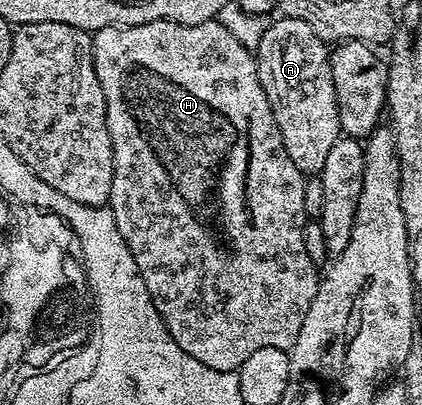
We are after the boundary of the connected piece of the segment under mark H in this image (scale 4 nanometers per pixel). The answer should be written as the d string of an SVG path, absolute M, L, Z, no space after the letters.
M217 19L201 24L159 20L100 28L92 36L92 57L102 94L106 98L106 126L110 130L116 163L107 207L112 209L118 230L126 246L130 246L130 254L134 254L134 262L138 262L142 282L146 282L146 290L170 338L174 338L174 342L178 342L178 346L182 346L182 350L186 350L190 358L198 358L202 366L210 366L210 370L219 372L237 371L242 362L246 362L246 358L254 354L254 350L266 350L266 346L285 350L293 348L298 330L302 330L302 322L306 322L310 302L314 302L320 276L318 267L310 260L303 242L306 223L303 188L306 177L298 170L298 166L294 166L294 162L290 162L290 154L286 154L286 146L282 146L278 122L274 122L266 90L262 90L262 82L258 78L254 52Z

